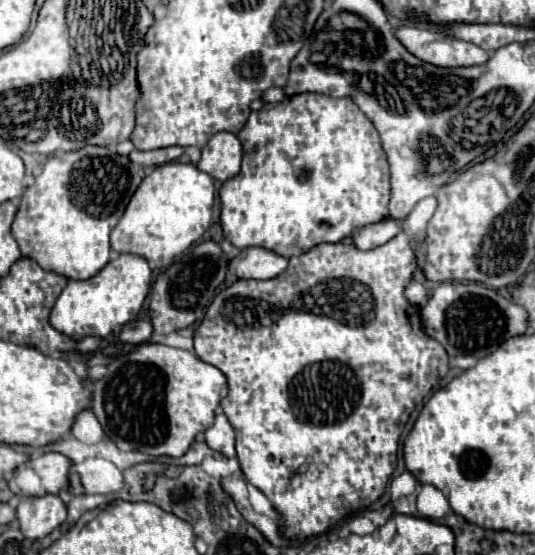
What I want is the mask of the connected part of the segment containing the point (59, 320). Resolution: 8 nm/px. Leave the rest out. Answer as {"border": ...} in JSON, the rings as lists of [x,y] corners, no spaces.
{"border":[[[117,254],[113,260],[89,280],[69,280],[51,310],[51,326],[79,340],[83,336],[107,336],[127,324],[141,310],[151,286],[151,268],[145,258],[135,254]]]}

